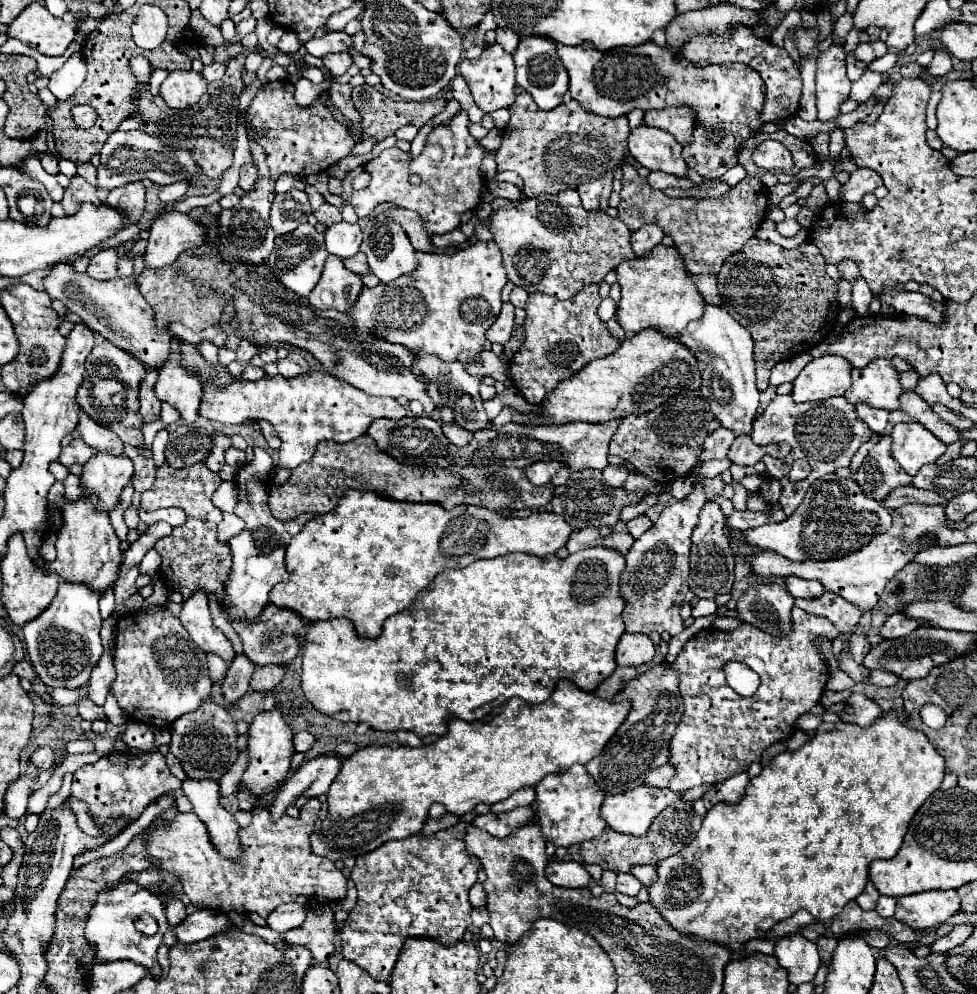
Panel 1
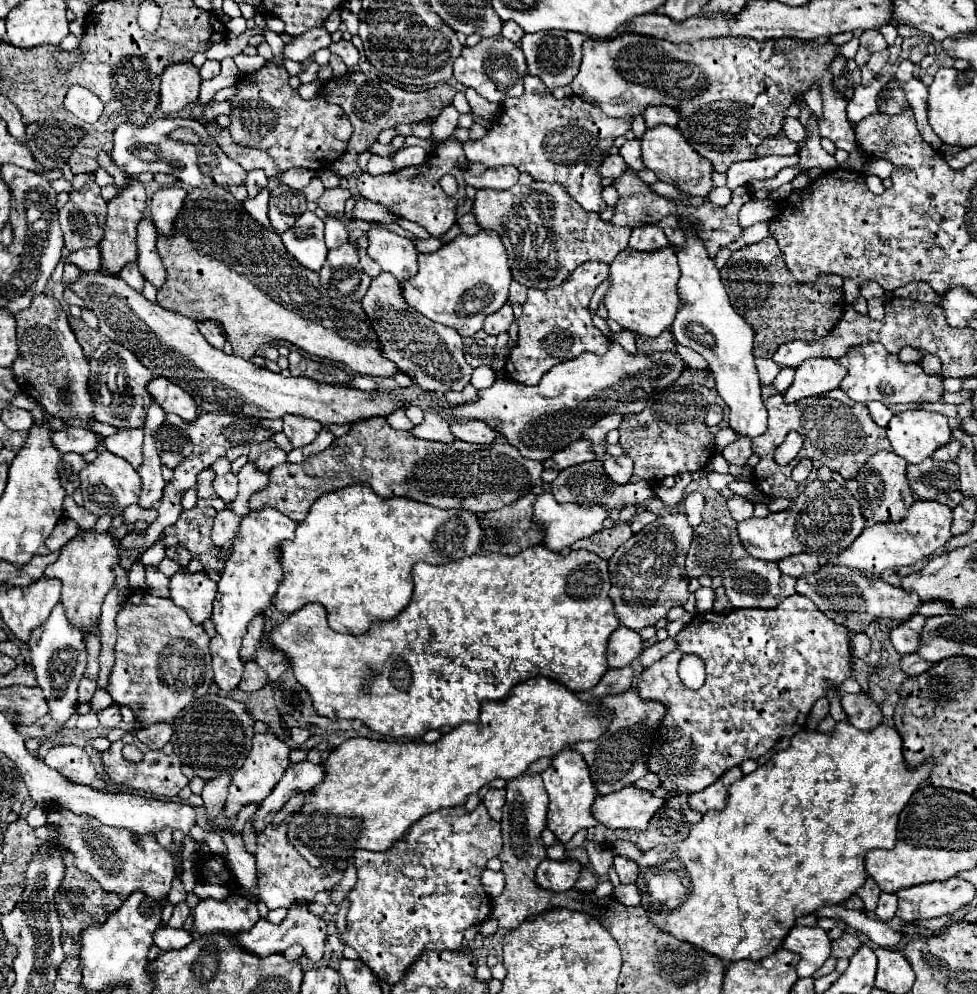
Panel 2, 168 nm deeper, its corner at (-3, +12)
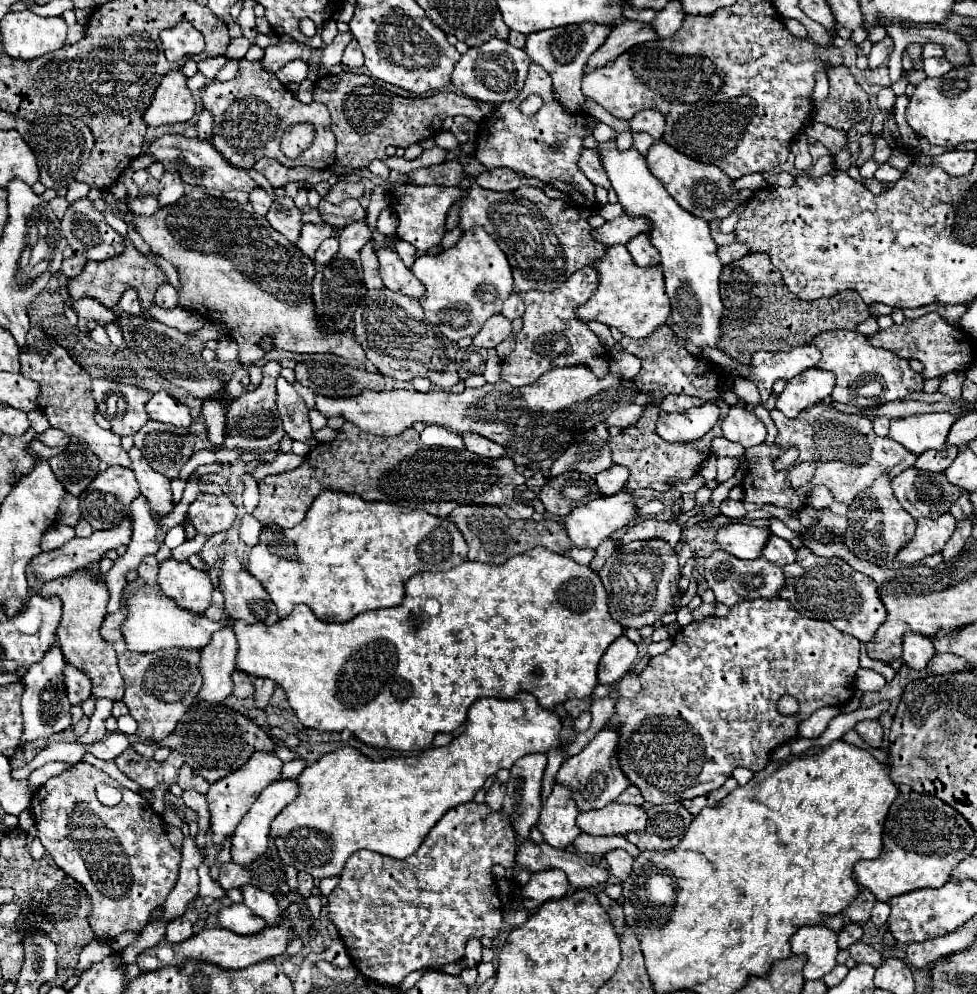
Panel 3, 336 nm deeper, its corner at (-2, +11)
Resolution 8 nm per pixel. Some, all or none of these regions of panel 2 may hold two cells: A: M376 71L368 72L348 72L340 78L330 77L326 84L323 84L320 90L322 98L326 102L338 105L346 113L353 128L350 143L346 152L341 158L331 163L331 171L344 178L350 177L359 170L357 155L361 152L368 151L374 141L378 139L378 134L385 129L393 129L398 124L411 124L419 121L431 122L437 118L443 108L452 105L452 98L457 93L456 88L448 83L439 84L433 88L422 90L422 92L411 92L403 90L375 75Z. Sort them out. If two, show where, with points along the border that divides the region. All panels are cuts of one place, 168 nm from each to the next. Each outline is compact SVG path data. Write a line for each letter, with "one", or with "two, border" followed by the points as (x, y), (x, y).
A: one

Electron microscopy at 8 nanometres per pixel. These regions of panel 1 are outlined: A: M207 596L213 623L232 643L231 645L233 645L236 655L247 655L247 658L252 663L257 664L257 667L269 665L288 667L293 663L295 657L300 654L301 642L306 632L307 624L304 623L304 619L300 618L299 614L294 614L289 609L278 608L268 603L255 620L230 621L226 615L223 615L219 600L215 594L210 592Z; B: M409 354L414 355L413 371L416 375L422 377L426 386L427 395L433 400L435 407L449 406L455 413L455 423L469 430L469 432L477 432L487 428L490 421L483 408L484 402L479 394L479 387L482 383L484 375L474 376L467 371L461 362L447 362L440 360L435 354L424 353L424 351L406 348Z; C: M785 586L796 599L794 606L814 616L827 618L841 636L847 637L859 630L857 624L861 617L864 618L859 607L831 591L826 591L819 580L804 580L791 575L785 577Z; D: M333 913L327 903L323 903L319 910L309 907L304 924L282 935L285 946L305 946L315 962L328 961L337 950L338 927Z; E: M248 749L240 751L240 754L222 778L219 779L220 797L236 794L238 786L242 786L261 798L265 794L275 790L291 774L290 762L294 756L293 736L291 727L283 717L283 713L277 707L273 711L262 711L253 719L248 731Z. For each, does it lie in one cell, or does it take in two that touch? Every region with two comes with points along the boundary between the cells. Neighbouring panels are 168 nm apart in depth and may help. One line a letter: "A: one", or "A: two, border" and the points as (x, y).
A: two, border (230, 621), (229, 624), (239, 636), (244, 653)
B: one
C: two, border (826, 591), (816, 597), (796, 599)
D: one
E: two, border (248, 749), (247, 763), (242, 772), (240, 784)

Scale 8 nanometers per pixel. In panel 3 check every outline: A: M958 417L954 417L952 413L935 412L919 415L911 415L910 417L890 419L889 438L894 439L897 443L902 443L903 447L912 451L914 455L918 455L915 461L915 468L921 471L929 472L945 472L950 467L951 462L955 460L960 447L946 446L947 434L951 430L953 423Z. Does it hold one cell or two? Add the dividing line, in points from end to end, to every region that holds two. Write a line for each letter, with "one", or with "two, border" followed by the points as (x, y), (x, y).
A: two, border (945, 446), (929, 449), (918, 455)

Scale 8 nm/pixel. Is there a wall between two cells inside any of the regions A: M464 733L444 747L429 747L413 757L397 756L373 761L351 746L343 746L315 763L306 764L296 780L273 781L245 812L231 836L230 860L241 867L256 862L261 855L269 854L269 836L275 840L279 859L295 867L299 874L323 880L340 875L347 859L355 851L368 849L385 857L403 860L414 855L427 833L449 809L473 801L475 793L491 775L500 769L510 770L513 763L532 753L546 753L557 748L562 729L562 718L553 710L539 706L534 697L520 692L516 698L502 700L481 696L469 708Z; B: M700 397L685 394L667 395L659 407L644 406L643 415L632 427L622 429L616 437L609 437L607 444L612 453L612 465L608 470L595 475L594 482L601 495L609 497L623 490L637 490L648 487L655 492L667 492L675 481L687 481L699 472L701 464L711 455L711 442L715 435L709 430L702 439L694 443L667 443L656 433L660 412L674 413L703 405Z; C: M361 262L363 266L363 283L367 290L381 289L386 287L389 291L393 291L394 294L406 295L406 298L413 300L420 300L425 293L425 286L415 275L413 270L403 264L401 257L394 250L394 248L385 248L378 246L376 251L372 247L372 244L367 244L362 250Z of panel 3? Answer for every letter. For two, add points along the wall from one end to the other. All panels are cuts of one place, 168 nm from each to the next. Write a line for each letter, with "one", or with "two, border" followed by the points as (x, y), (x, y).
A: two, border (296, 780), (297, 792), (294, 798), (270, 822), (270, 834)
B: two, border (614, 464), (621, 465), (628, 471), (628, 476), (624, 482), (625, 487)
C: two, border (375, 251), (379, 273), (384, 285)

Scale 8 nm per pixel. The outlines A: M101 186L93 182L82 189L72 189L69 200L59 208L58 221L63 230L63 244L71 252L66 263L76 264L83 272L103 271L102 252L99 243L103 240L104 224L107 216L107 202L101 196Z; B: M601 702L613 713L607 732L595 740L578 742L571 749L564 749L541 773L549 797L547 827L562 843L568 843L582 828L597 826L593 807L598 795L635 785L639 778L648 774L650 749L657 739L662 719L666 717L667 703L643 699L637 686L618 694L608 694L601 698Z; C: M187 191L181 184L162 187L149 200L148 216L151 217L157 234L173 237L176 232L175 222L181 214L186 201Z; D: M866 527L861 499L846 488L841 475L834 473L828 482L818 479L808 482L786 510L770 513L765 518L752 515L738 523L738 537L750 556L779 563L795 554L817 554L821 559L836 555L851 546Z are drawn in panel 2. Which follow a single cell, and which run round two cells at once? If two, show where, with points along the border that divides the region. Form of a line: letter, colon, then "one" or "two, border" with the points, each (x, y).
A: two, border (98, 245), (78, 248), (71, 252)
B: two, border (571, 749), (575, 749), (582, 755), (589, 769), (593, 786), (598, 794)
C: one
D: one

